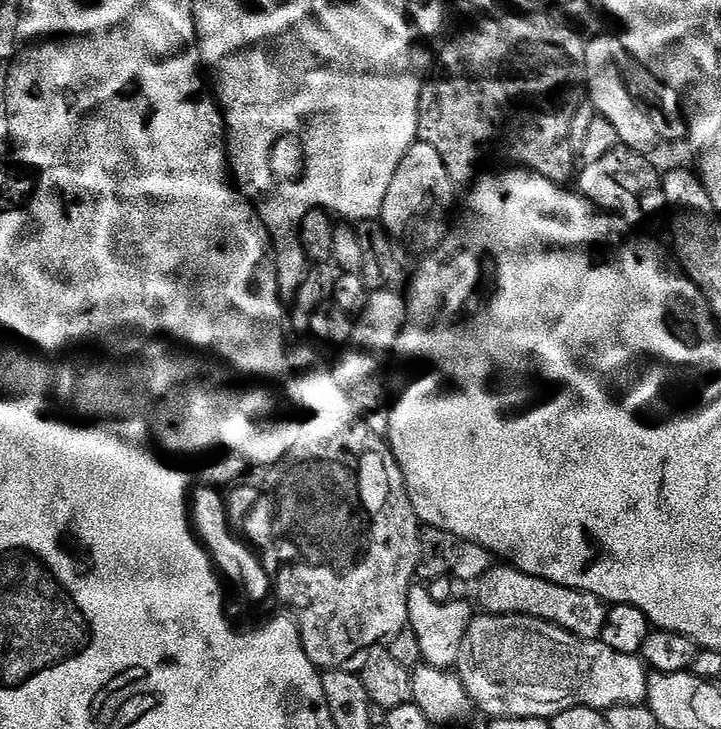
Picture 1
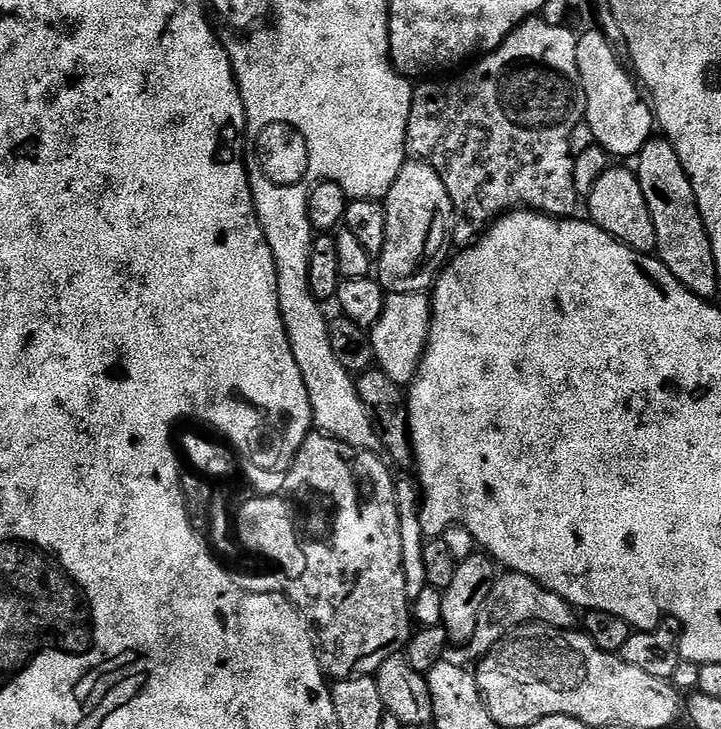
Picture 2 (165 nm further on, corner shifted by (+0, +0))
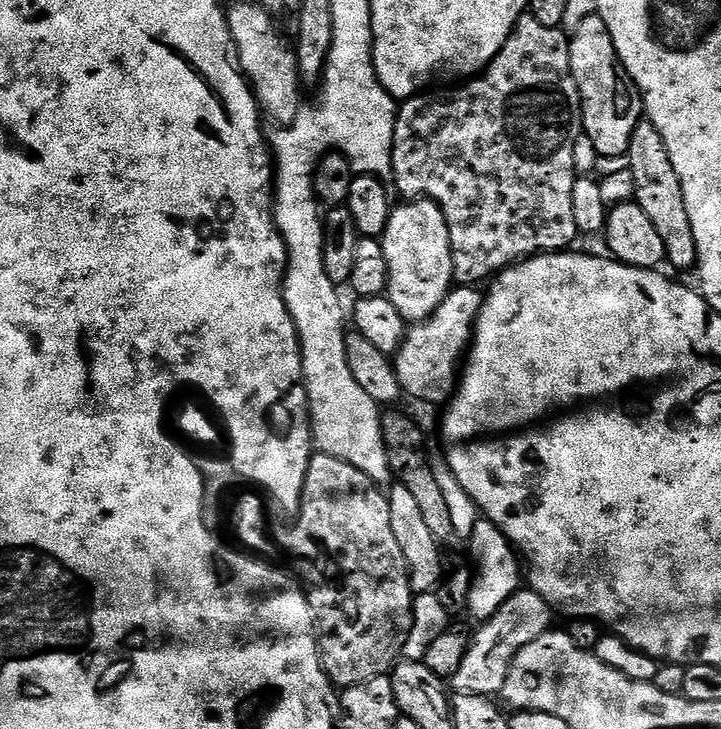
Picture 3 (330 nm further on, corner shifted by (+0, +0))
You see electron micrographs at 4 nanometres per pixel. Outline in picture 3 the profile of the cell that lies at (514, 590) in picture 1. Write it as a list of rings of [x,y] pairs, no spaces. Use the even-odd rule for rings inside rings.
[[[521,590],[512,595],[502,607],[486,621],[471,637],[466,658],[462,658],[462,666],[450,677],[450,688],[456,694],[471,696],[495,697],[506,682],[506,674],[514,662],[516,652],[522,650],[534,638],[546,634],[553,627],[554,610],[536,592]]]

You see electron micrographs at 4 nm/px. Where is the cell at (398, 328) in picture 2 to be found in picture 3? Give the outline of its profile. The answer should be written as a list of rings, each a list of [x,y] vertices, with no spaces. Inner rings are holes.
[[[472,286],[453,287],[428,320],[413,323],[405,331],[402,346],[394,353],[396,377],[405,397],[413,396],[416,400],[440,405],[452,399],[458,387],[462,361],[472,343],[472,333],[476,331],[482,303],[481,293],[476,291]]]

